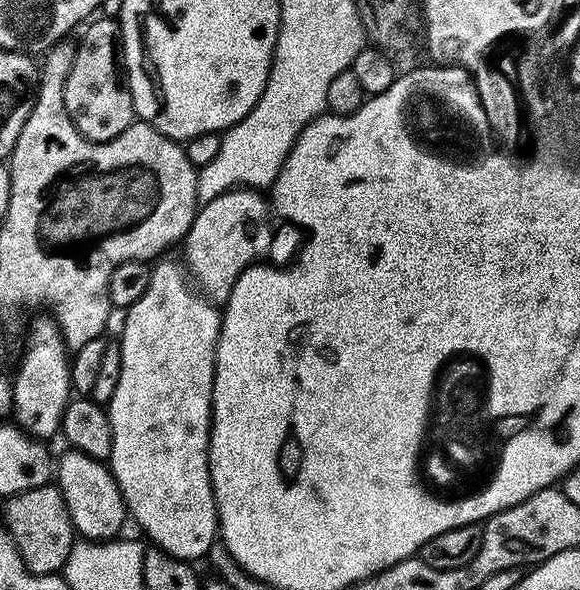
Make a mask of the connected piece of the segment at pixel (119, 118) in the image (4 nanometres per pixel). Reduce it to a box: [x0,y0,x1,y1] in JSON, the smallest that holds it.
[65,17,137,143]

